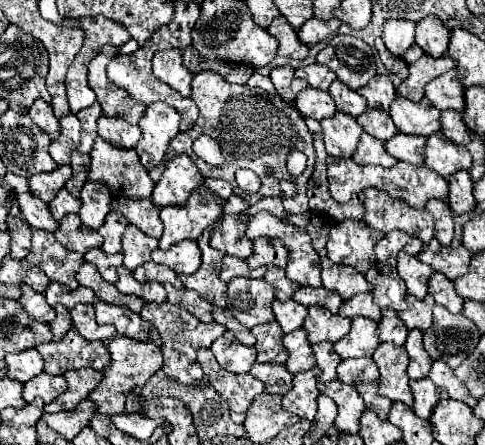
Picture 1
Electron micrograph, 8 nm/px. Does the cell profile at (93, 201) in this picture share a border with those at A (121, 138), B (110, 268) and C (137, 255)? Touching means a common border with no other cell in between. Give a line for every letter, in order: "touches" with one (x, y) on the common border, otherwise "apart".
A: apart
B: apart
C: apart

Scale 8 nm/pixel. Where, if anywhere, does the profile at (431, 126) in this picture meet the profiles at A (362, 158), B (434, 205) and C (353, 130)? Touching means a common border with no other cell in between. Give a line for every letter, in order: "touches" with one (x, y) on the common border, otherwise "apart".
A: apart
B: apart
C: apart

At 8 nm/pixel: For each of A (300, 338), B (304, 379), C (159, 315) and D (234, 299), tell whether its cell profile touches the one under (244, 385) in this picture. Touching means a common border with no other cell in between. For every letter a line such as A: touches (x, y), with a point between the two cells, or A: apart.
A: apart
B: apart
C: touches (197, 359)
D: apart

